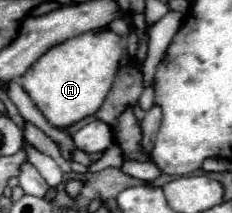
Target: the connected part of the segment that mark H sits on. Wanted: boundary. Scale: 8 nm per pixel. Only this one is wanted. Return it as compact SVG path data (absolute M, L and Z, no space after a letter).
M110 29L88 31L50 47L24 75L22 87L52 127L64 129L100 109L122 59L122 41Z

